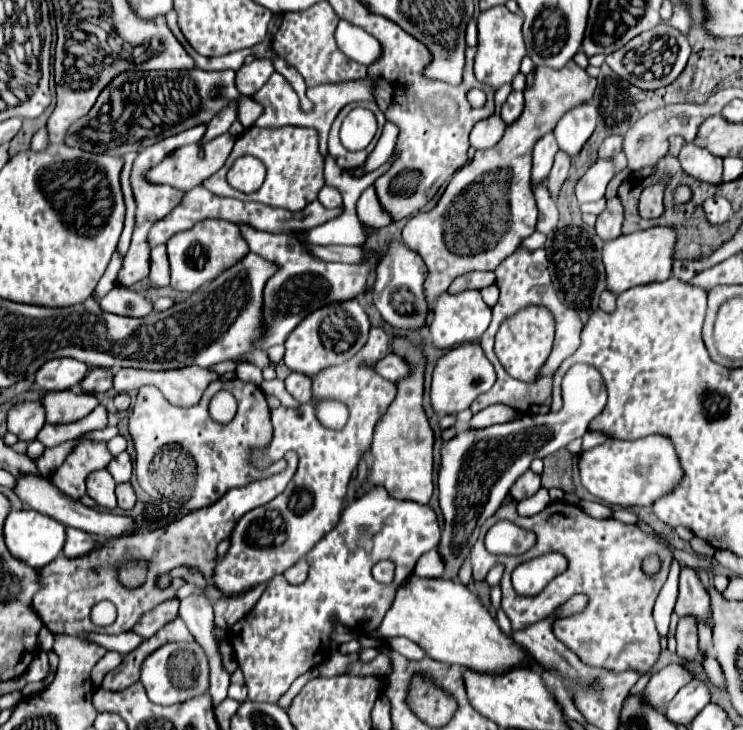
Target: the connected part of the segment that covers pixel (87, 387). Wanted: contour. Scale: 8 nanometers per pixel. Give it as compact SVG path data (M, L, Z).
M91 368L79 384L83 392L107 392L113 388L113 372L105 368Z

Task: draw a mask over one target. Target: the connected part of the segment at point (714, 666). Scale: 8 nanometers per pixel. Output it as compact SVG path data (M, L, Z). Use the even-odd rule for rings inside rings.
M709 656L709 658L703 660L703 668L705 668L705 672L707 672L709 682L711 682L713 686L717 686L719 690L725 690L725 676L723 676L721 664L719 664L713 656Z

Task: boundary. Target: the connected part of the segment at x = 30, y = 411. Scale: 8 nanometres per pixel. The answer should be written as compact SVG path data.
M17 402L7 412L7 430L19 440L35 440L39 428L45 424L45 410L41 402Z

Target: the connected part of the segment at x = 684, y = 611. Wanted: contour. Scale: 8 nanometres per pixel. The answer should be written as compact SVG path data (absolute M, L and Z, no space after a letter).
M687 566L681 570L681 576L679 576L679 598L675 604L675 614L679 618L689 616L689 618L695 618L697 622L707 620L709 624L713 624L709 594L703 588L695 570Z

